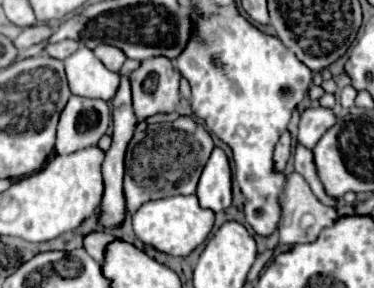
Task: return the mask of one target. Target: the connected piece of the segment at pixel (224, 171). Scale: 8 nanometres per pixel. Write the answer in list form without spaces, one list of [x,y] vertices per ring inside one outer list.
[[[214,147],[200,183],[198,183],[198,199],[200,207],[212,209],[214,213],[224,211],[232,203],[232,183],[230,183],[230,165],[228,157],[220,147]]]

